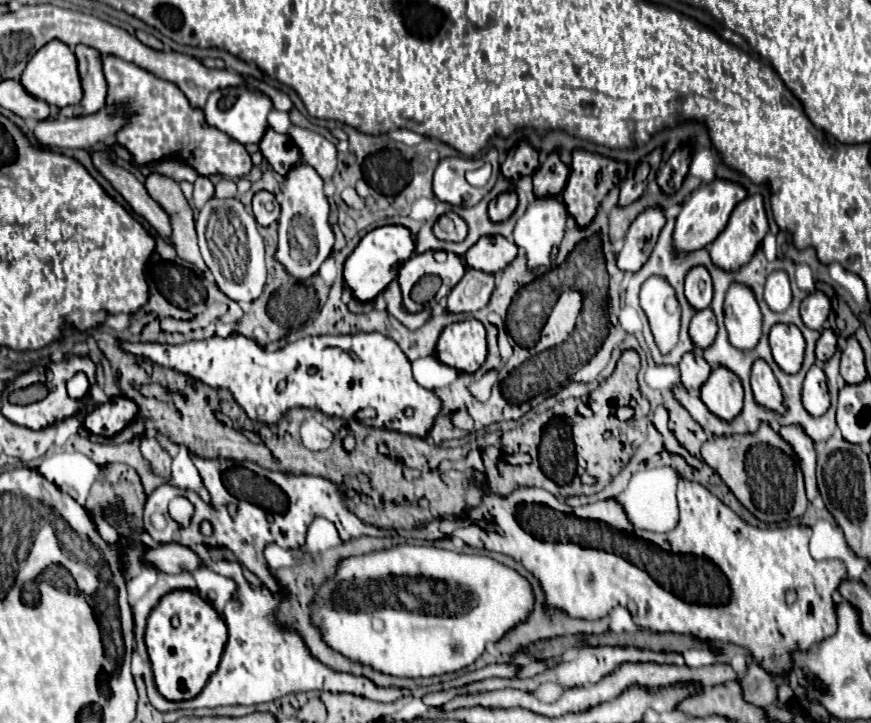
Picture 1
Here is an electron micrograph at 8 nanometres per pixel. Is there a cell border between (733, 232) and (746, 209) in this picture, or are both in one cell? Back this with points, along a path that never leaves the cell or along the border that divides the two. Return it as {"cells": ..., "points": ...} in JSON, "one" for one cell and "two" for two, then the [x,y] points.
{"cells":"one","points":[[739,219]]}

